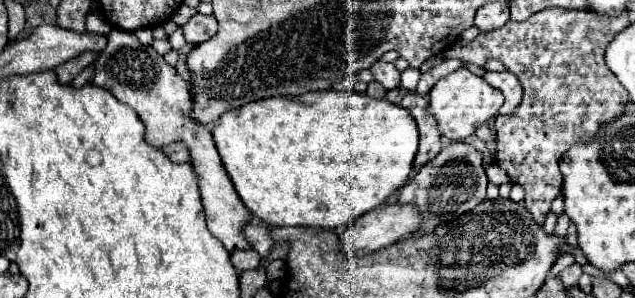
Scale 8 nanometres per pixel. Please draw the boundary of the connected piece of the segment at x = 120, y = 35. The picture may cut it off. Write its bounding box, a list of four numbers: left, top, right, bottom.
[91,28,251,252]

